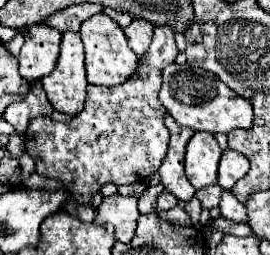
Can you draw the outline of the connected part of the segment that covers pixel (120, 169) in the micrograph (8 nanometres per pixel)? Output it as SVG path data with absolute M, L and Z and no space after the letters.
M158 26L154 28L154 38L148 52L140 58L138 70L134 72L134 76L130 76L130 80L114 88L98 88L90 84L86 108L82 110L82 114L74 116L66 124L56 122L48 116L34 118L26 130L26 152L36 162L36 172L52 180L60 180L66 188L70 188L70 194L78 196L76 200L80 204L90 204L92 196L100 192L104 184L116 184L116 186L134 184L154 174L166 156L168 138L170 138L170 132L164 126L166 108L162 108L158 100L158 92L162 84L162 68L172 64L176 54L178 50L174 42L174 30L170 26Z

